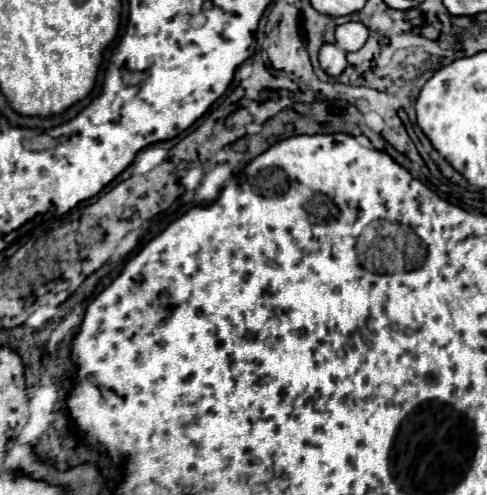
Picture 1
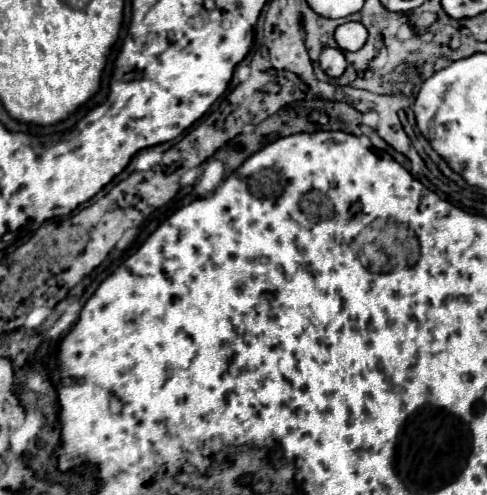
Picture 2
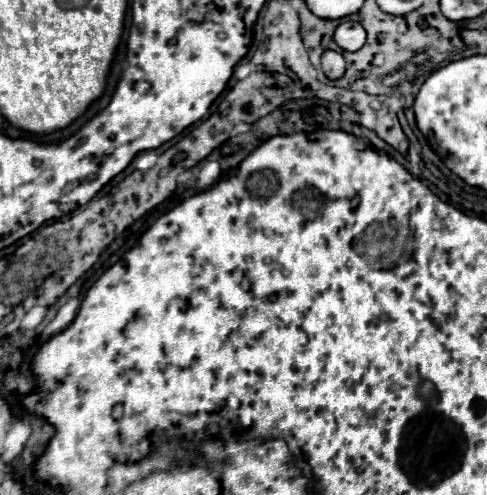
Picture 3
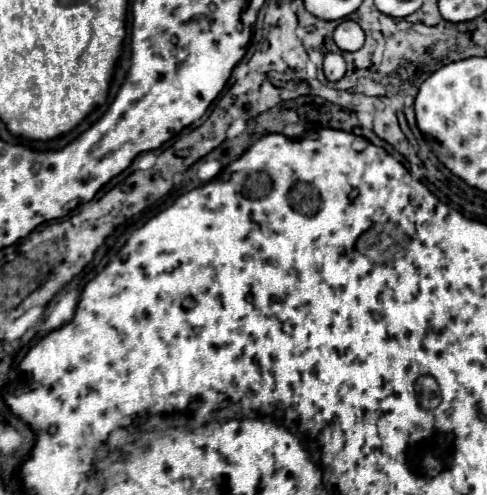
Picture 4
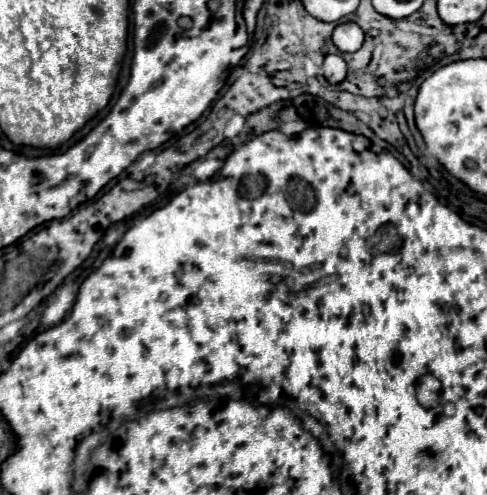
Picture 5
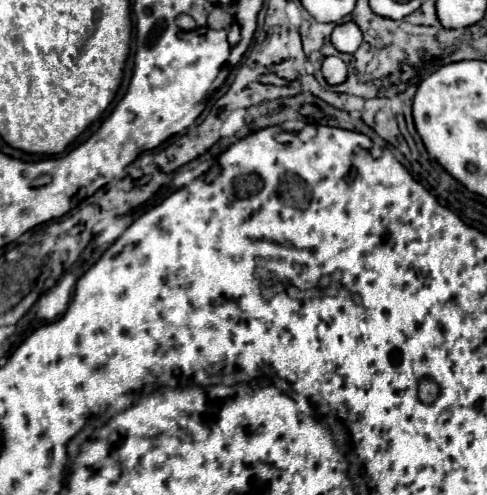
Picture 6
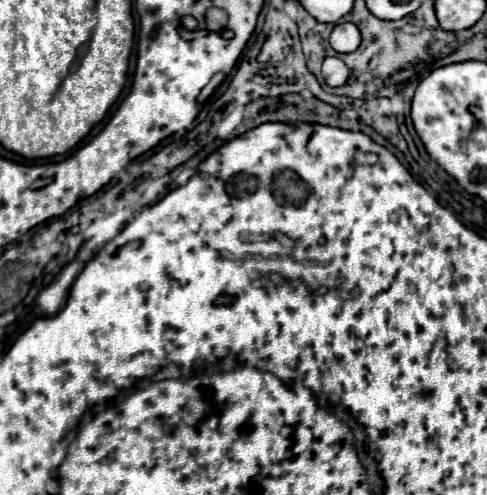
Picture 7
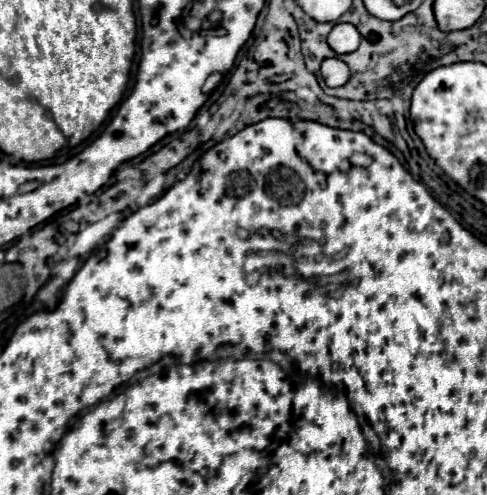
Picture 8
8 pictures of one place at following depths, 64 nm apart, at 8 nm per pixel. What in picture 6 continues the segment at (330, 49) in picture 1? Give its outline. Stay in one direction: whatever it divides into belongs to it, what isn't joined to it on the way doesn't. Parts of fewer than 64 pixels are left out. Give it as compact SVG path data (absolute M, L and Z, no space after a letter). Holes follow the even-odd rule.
M328 56L324 60L324 64L322 64L322 74L324 74L326 82L334 86L334 84L342 84L346 80L348 72L346 72L346 64L340 58Z

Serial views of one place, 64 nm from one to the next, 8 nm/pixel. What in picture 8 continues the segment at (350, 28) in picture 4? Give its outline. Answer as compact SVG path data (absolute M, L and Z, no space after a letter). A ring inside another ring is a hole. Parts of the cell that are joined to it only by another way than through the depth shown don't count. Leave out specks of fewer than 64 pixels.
M336 24L328 34L328 46L336 54L354 52L360 44L360 32L352 24Z

